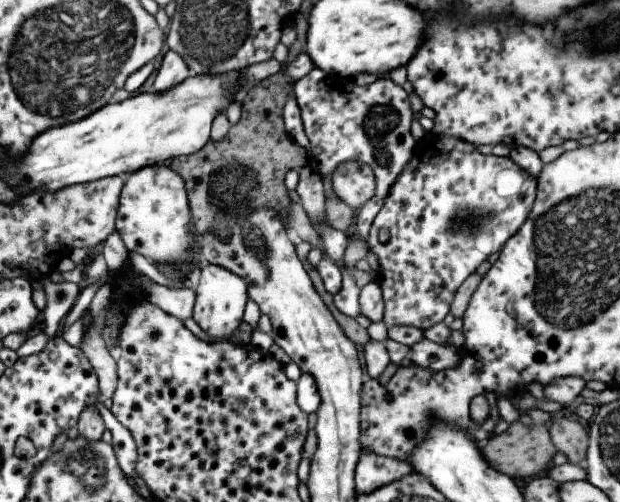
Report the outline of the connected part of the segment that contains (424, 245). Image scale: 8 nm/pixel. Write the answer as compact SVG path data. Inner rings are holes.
M433 131L426 132L421 140L416 141L411 159L407 162L407 165L401 170L401 173L395 178L393 185L389 188L384 199L384 204L370 228L368 247L370 251L377 256L380 265L379 277L381 280L378 284L382 289L385 312L382 321L388 326L413 325L417 329L423 331L443 321L447 313L450 312L451 302L459 286L469 275L475 273L477 267L479 267L483 261L487 260L491 253L497 253L497 251L505 245L505 242L511 239L511 237L520 230L523 223L526 222L525 219L529 217L536 198L537 188L537 177L531 175L528 171L522 170L519 165L512 161L510 156L481 154L473 144L449 136L439 135L439 137L436 137ZM381 229L387 229L387 231L389 231L389 239L385 242L381 242L378 238L378 233Z

